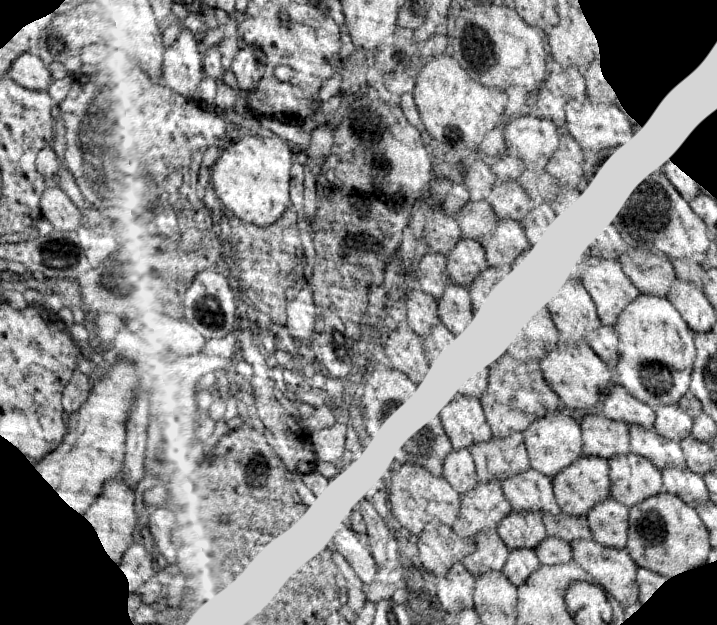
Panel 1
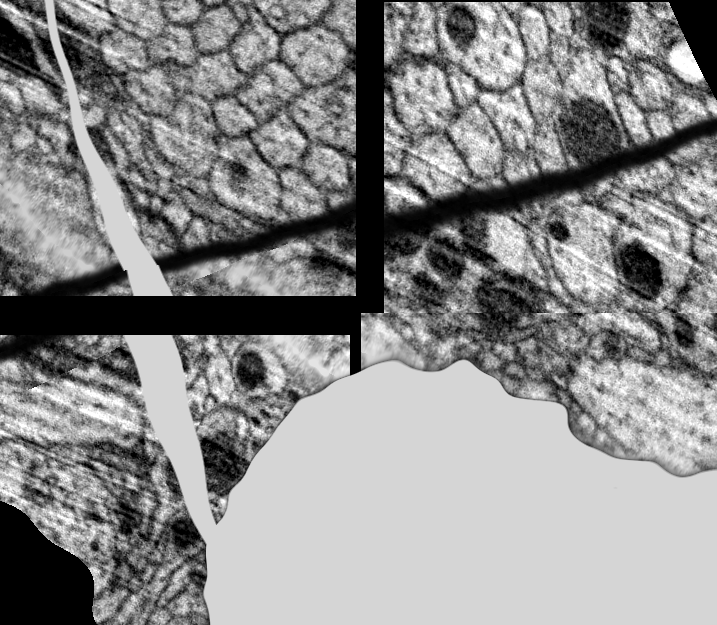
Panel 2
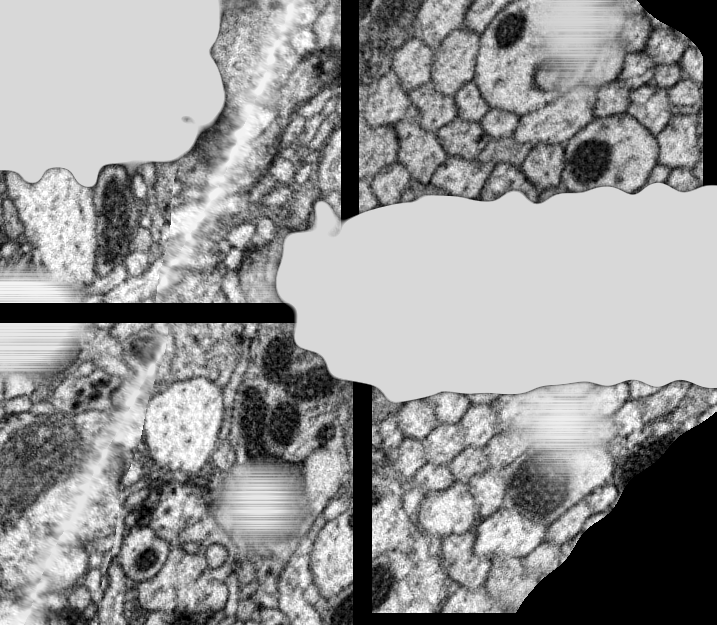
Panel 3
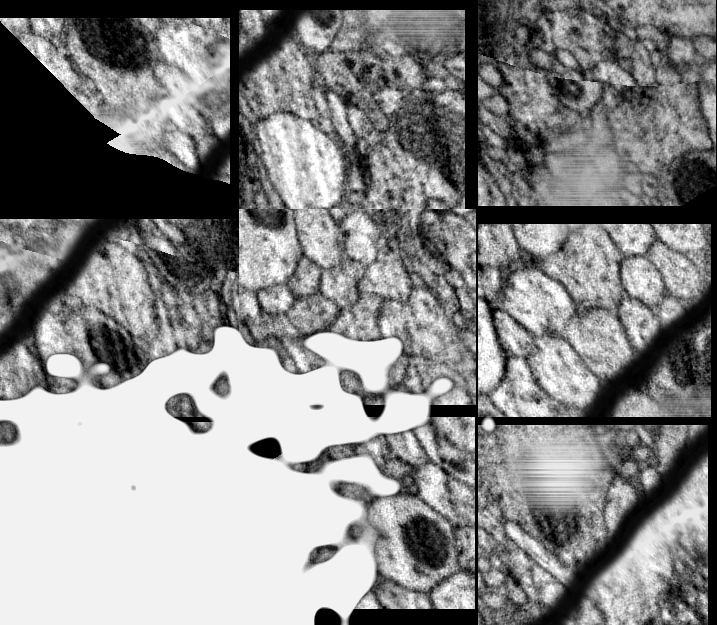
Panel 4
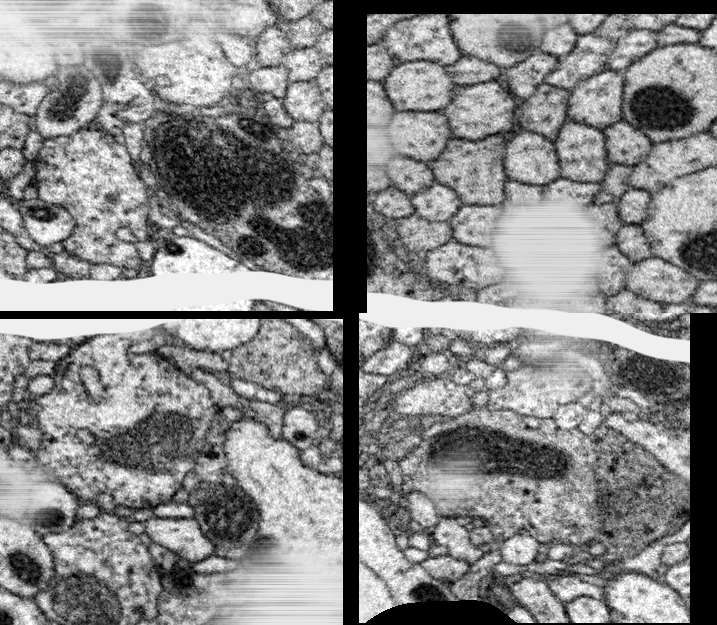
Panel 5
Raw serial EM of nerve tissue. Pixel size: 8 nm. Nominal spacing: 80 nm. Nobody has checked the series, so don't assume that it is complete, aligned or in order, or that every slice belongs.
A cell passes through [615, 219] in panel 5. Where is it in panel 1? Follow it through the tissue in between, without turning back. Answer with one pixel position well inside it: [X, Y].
[522, 531]

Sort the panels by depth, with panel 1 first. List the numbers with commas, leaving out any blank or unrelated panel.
1, 2, 3, 4, 5

